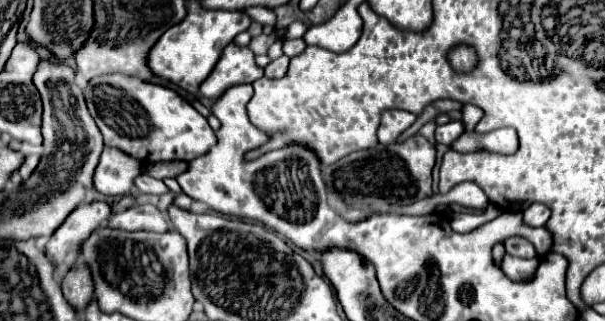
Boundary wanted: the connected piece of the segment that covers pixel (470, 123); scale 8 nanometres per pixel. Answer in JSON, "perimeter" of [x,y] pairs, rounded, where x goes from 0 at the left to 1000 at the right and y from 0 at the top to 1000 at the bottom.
{"perimeter":[[[769,327],[769,333],[765,333],[765,383],[769,383],[769,408],[782,408],[795,364],[798,364],[798,346],[795,346],[792,333],[785,333],[785,327]]]}

